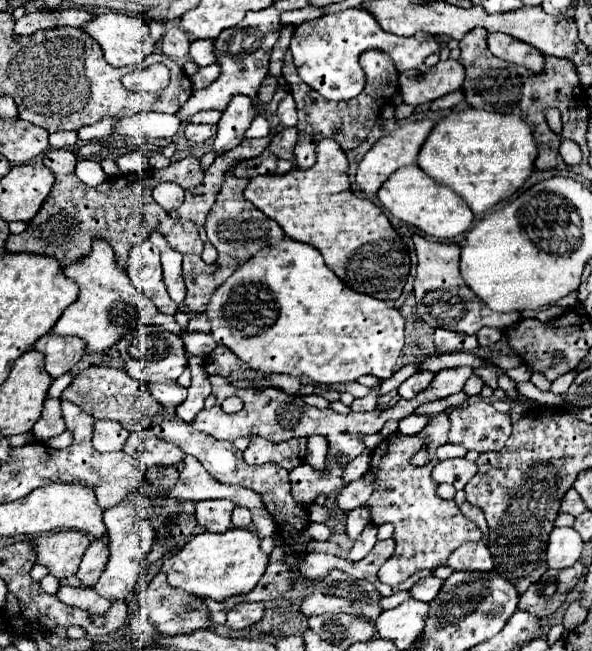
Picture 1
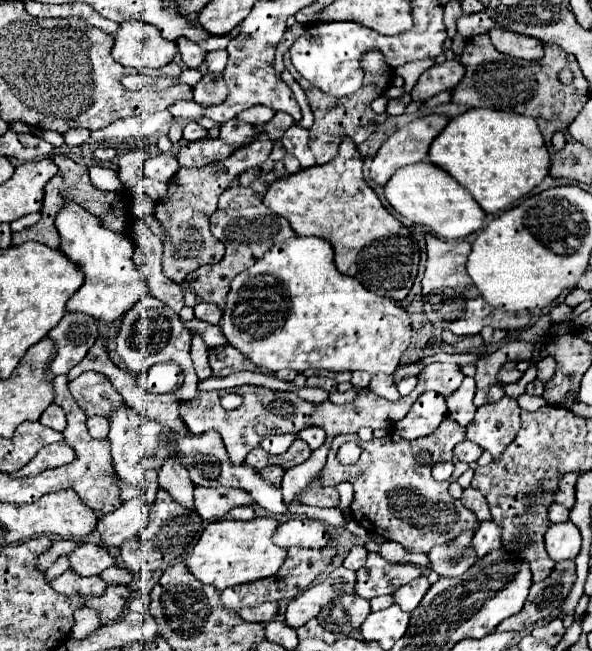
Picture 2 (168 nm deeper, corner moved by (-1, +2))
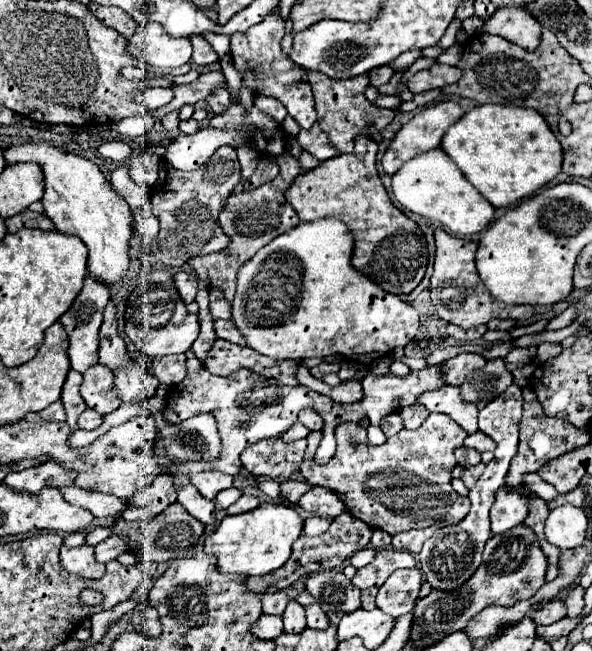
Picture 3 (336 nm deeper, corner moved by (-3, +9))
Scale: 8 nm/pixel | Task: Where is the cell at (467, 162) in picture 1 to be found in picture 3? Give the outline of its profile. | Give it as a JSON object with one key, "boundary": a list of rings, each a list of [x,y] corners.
{"boundary":[[[493,103],[477,105],[453,123],[441,141],[441,149],[493,207],[509,207],[531,197],[537,189],[555,179],[563,159],[557,137],[537,111]]]}

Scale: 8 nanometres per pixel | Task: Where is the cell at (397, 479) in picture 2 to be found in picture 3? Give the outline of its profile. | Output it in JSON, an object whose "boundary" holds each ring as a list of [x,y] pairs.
{"boundary":[[[431,413],[419,429],[403,429],[379,447],[367,443],[365,431],[357,423],[337,425],[335,437],[337,451],[327,465],[313,463],[309,455],[311,449],[307,449],[299,471],[307,483],[335,491],[347,511],[373,529],[397,535],[401,531],[425,529],[437,523],[457,525],[469,513],[471,501],[451,487],[451,471],[457,465],[455,449],[463,445],[467,433],[449,419],[449,415]]]}

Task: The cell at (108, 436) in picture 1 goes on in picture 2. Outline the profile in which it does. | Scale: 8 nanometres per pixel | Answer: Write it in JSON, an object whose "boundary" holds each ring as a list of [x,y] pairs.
{"boundary":[[[93,416],[87,420],[87,430],[93,438],[107,438],[109,434],[109,420],[103,416]]]}

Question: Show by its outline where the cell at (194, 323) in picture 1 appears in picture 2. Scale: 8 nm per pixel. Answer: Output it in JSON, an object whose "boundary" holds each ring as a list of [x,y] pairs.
{"boundary":[[[199,302],[195,306],[195,318],[199,318],[199,320],[211,322],[211,324],[219,324],[221,316],[223,316],[221,308],[215,306],[215,304],[211,304],[211,302]]]}

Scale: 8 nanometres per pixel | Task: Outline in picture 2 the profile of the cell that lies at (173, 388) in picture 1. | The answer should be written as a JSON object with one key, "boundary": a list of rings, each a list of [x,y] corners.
{"boundary":[[[159,364],[147,370],[147,390],[153,394],[165,394],[179,390],[183,382],[181,370],[175,364]]]}

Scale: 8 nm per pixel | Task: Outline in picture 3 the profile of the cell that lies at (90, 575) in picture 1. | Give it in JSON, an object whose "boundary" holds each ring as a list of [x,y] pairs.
{"boundary":[[[159,475],[149,487],[139,489],[131,501],[129,507],[131,509],[149,509],[153,513],[161,513],[165,511],[165,507],[169,503],[173,503],[177,499],[177,493],[173,491],[173,481],[167,475]]]}

